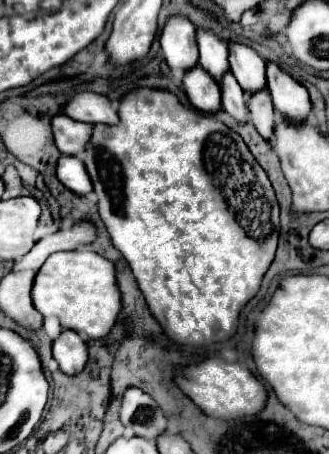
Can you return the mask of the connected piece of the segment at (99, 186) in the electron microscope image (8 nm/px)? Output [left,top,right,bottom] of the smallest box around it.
[84,88,280,346]

